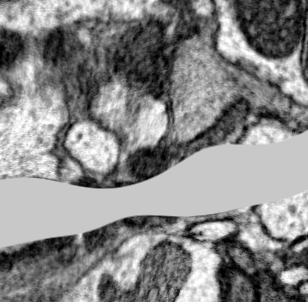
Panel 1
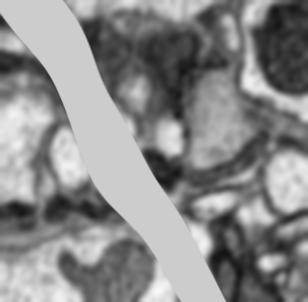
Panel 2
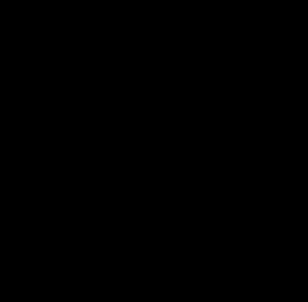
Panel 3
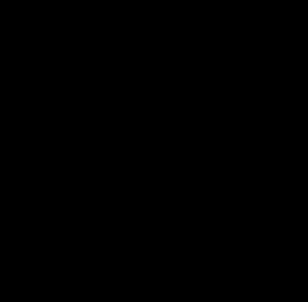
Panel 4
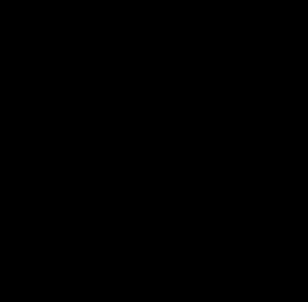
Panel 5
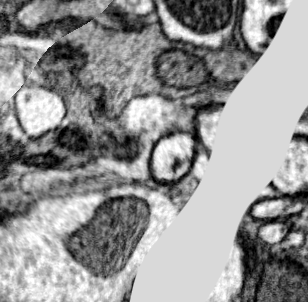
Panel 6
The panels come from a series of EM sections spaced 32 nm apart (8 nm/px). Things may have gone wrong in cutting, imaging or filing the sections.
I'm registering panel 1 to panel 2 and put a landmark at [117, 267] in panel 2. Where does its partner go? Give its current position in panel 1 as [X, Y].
[155, 275]

